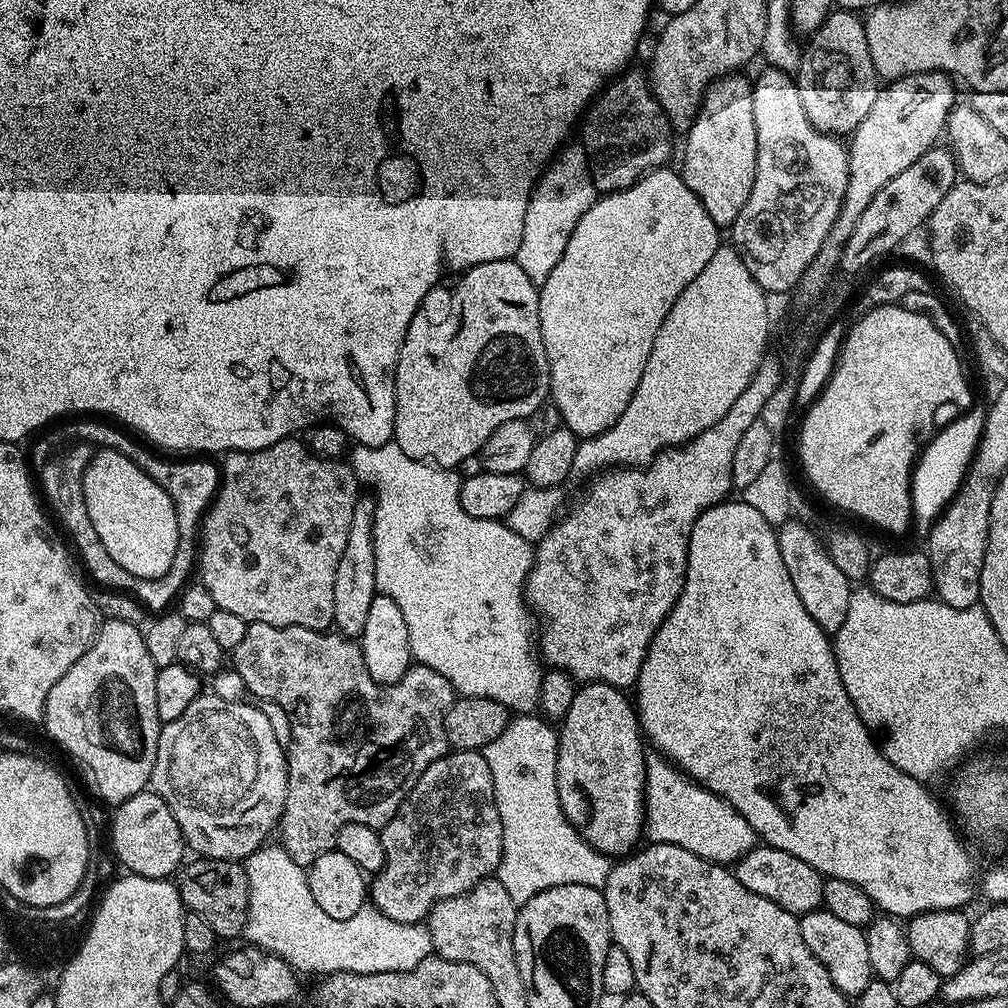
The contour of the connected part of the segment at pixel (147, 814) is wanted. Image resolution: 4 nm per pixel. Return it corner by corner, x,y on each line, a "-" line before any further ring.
145,790
134,794
134,798
124,800
113,812
116,812
112,816
114,856
128,867
125,869
129,873
162,880
171,877
171,872
175,873
185,863
184,835
176,821
177,813
169,808
165,797
155,790

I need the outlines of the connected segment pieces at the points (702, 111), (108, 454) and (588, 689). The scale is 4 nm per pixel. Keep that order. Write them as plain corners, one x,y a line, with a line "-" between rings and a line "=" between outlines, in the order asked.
729,74
713,80
704,90
704,99
700,101
700,109
696,112
694,122
686,133
688,140
684,144
684,168
682,175
686,186
694,190
698,202
706,206
706,214
714,218
717,228
731,229
732,223
742,214
742,206
746,206
746,198
750,198
750,190
754,190
754,174
756,173
756,155
758,154
758,138
754,126
754,102
752,101
752,84
744,74
=
112,448
93,451
84,466
82,490
86,498
86,514
90,514
90,522
94,522
94,530
98,538
102,538
102,546
106,546
106,554
110,554
110,558
114,558
122,570
154,574
155,570
162,570
166,566
166,558
170,558
178,549
180,537
174,502
172,495
162,490
159,481
144,473
136,460
=
588,682
583,686
577,687
573,696
570,708
566,710
562,723
558,728
558,743
556,746
556,785
562,794
568,792
581,792
588,799
588,821
585,822
584,828
582,824
582,835
595,852
600,852
609,858
623,858
633,851
641,843
642,837
645,835
644,830
644,770
646,767
646,749
645,741
642,739
642,729
640,721
636,714
633,701
628,700
623,691
615,688
613,684
602,684
599,682

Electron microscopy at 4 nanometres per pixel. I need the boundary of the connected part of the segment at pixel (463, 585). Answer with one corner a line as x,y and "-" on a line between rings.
394,442
383,444
377,448
356,446
353,449
352,457
350,457
353,472
357,474
365,472
368,475
369,482
376,487
376,492
374,491
376,509
372,515
376,590
379,595
389,596
394,598
394,602
398,602
398,606
402,610
402,618
406,618
406,634
410,638
413,661
438,670
438,674
445,676
460,696
490,698
503,704
505,708
516,714
535,713
540,698
542,668
534,655
533,617
530,615
530,609
524,599
524,581
528,579
528,572
532,568
533,545
518,534
514,534
514,530
510,530
507,523
500,520
479,520
470,514
466,514
466,510
462,510
460,505
460,481
462,476
459,471
435,468
432,464
418,462
414,458
410,458
410,454
402,454
402,450

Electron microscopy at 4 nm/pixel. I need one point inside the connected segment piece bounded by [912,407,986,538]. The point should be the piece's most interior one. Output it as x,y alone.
940,469

